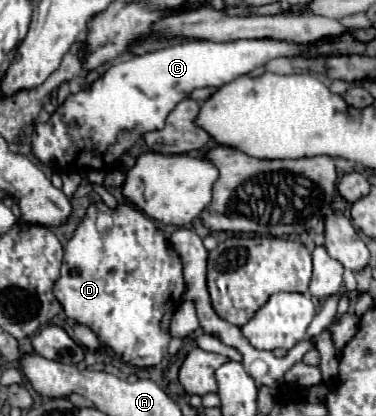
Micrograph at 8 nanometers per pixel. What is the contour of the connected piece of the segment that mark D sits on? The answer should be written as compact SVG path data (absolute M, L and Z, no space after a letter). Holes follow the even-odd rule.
M98 202L86 210L86 218L64 248L60 278L54 284L54 296L60 300L66 316L78 324L92 328L96 334L100 334L98 338L102 344L110 346L118 356L138 368L156 366L158 362L162 362L162 358L166 358L170 334L166 330L160 330L160 318L166 310L176 310L180 306L182 294L184 280L182 260L178 252L174 250L174 246L170 246L164 230L160 230L152 218L148 218L128 202L118 204L116 208L108 208L104 202ZM98 212L108 212L112 216L112 226L104 232L100 232L100 228L96 226Z

